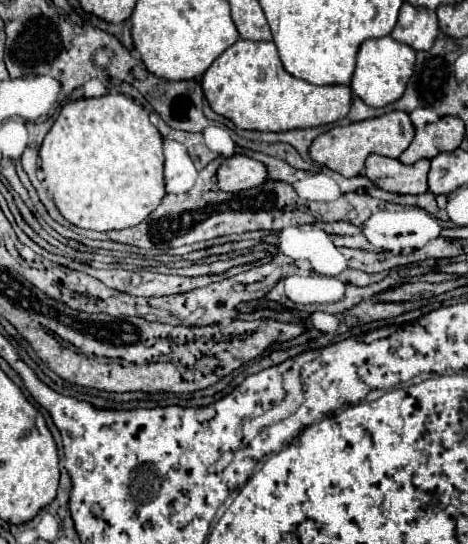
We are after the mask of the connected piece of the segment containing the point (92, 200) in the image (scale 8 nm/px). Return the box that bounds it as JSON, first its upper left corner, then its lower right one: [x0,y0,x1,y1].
[40,92,166,232]

